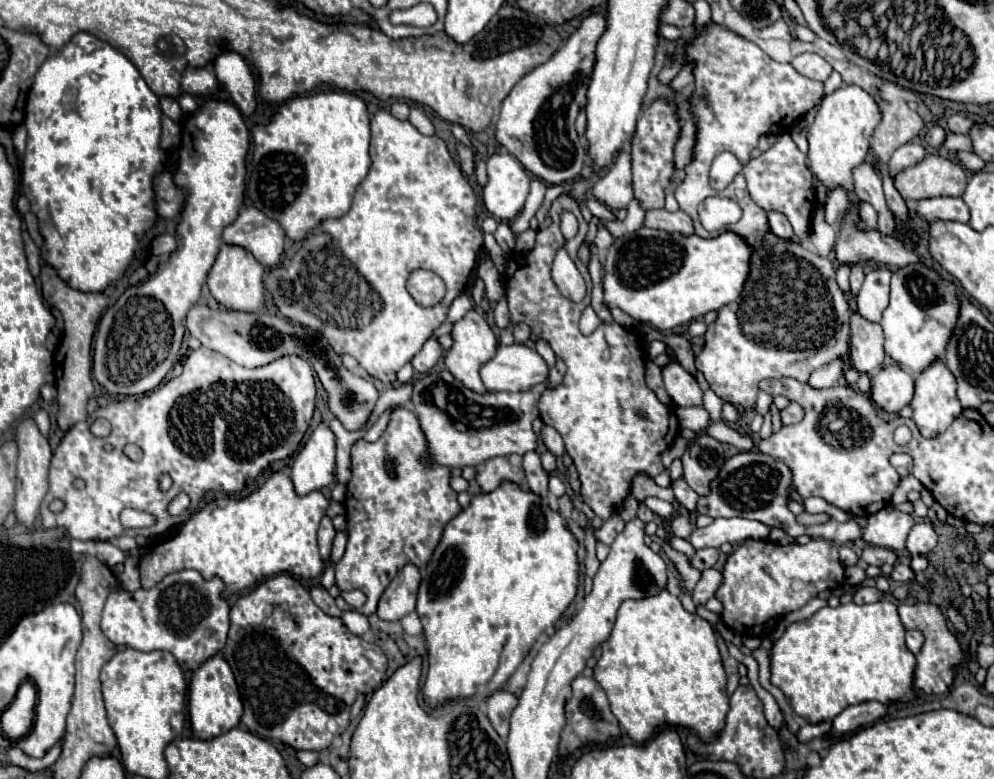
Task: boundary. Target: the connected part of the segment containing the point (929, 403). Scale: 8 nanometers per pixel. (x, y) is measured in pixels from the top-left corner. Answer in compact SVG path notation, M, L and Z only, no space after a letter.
M943 360L933 362L915 378L915 396L911 400L913 408L913 420L919 428L919 432L925 438L933 438L949 428L949 424L961 414L963 406L959 406L957 394L955 394L955 378L951 378L951 370L947 370L947 364Z

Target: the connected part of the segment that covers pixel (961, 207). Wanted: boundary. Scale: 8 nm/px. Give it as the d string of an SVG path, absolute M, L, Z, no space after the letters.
M949 196L919 200L917 214L927 222L931 222L931 220L957 220L957 222L967 224L971 218L969 208L963 202L963 198L949 198Z

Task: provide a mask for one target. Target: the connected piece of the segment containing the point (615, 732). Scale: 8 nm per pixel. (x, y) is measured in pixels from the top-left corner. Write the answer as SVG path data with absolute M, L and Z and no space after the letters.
M577 676L571 684L573 694L565 704L565 728L561 732L561 744L559 744L559 754L565 756L569 752L573 752L575 748L579 748L583 742L597 742L597 744L605 744L607 740L619 736L619 722L617 718L611 714L609 710L609 702L607 696L603 692L603 688L595 682L595 678L585 678L585 676Z

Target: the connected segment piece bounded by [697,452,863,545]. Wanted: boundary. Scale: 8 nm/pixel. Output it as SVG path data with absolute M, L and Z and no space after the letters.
M739 452L739 454L731 456L729 460L725 460L717 478L711 482L709 494L705 494L697 500L697 512L707 514L711 518L747 516L747 518L761 520L769 526L779 526L791 536L809 534L813 538L837 542L838 545L861 537L863 530L853 518L849 518L847 522L831 520L827 524L801 526L797 522L795 514L787 508L789 496L785 496L785 490L791 490L791 488L793 488L791 486L791 468L787 464L783 464L777 458L771 458L769 454L763 454L763 452Z

